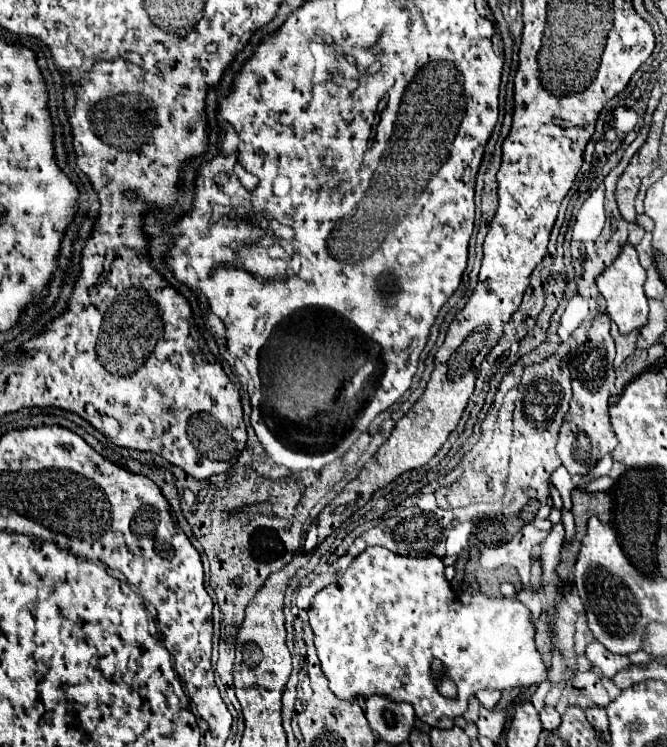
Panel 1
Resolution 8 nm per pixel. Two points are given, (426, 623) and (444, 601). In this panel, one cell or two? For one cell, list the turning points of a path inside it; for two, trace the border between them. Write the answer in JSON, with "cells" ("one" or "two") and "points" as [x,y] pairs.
{"cells":"one","points":[[439,618]]}

